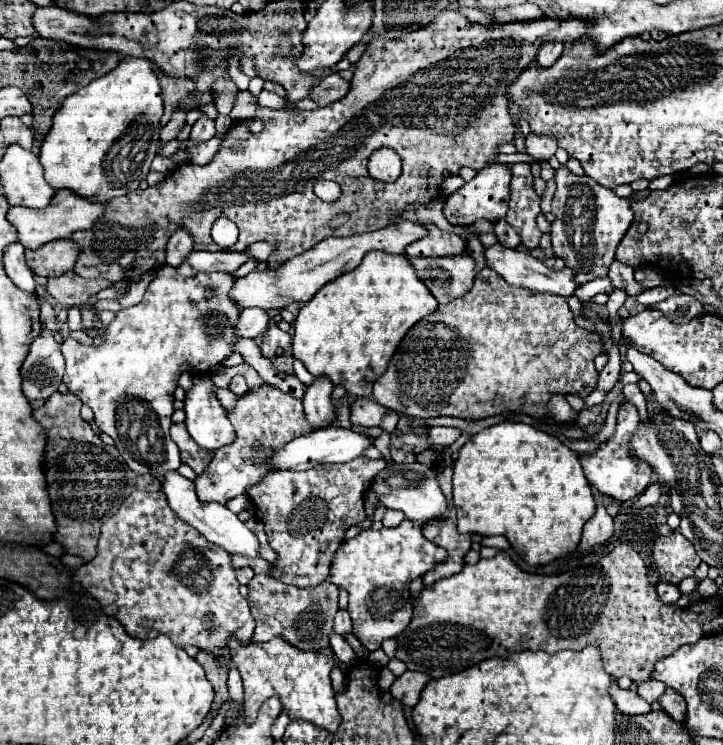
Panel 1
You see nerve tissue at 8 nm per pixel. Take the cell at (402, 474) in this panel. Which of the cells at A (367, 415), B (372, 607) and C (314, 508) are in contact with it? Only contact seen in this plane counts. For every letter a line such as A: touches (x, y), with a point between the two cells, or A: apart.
A: apart
B: touches (413, 521)
C: touches (375, 476)

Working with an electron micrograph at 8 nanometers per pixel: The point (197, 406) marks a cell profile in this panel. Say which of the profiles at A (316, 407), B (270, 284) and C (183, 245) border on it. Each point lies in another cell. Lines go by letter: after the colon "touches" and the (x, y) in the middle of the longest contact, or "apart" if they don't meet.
A: apart
B: apart
C: apart

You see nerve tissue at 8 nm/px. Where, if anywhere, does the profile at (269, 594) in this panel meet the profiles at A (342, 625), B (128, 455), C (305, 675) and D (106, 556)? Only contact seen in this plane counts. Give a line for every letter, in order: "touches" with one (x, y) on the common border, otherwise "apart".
A: touches (333, 619)
B: apart
C: touches (289, 642)
D: touches (250, 612)

